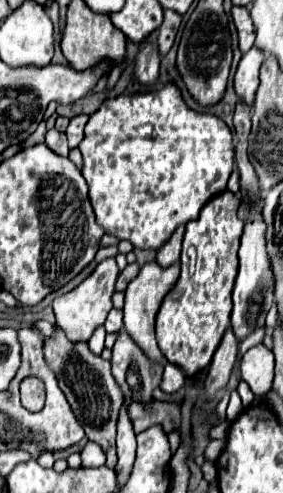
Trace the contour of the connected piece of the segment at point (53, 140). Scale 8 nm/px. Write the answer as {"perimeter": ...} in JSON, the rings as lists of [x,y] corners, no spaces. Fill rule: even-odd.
{"perimeter":[[[50,129],[50,131],[46,133],[46,145],[48,145],[54,153],[64,155],[64,157],[66,157],[68,151],[70,151],[68,141],[66,141],[66,135],[60,133],[60,131],[56,131],[56,129]]]}

